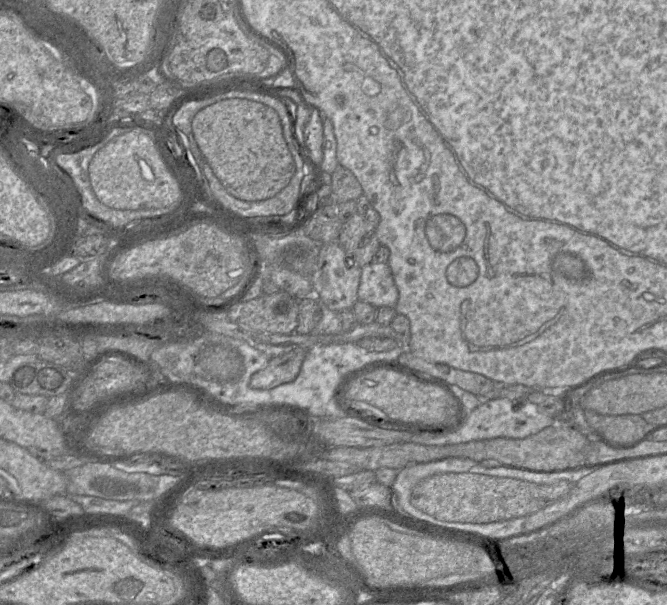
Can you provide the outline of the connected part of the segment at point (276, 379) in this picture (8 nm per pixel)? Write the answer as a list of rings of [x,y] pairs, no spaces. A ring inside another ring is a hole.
[[[294,349],[271,357],[263,369],[251,376],[250,387],[272,389],[283,383],[293,381],[299,373],[306,352],[305,349]]]

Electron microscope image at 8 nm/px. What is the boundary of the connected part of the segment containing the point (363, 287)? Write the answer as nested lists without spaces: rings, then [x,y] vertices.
[[[370,263],[361,268],[358,300],[375,308],[395,307],[398,289],[388,263]]]

